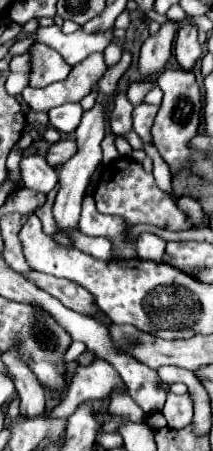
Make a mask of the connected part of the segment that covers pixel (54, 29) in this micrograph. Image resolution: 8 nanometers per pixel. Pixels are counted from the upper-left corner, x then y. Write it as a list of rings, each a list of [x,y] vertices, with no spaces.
[[[49,26],[49,28],[37,28],[35,30],[35,42],[43,42],[57,50],[63,60],[69,66],[77,66],[83,62],[91,52],[103,52],[103,48],[111,40],[111,30],[103,34],[85,34],[81,28],[69,36],[63,36],[59,26]]]

